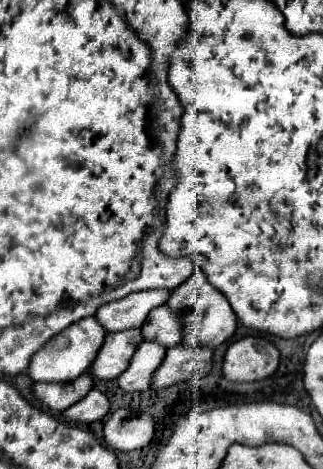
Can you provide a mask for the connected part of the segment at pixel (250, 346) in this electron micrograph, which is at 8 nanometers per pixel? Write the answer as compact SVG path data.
M246 335L234 343L224 353L222 361L222 375L228 381L260 381L270 377L280 361L278 349L258 337L258 335Z

